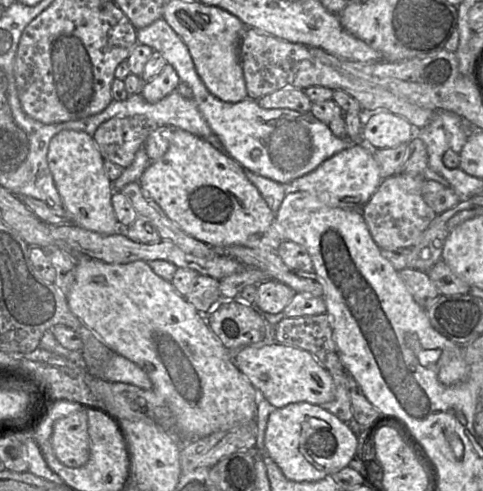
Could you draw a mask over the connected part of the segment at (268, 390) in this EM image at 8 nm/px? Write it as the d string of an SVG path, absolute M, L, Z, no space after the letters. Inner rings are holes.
M276 342L263 346L249 345L235 351L232 359L259 396L275 408L297 402L323 405L334 397L334 384L329 372L309 352L297 347Z

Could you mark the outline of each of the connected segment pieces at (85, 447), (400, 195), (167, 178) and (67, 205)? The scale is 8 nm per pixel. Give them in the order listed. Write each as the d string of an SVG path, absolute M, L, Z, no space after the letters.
M87 408L62 417L53 425L51 445L56 458L65 466L79 468L90 457Z
M395 174L383 178L369 201L360 208L373 240L381 250L394 251L412 247L437 214L424 201L421 175Z
M172 128L168 150L161 158L150 162L138 182L146 196L182 231L214 249L224 250L232 245L240 245L250 248L268 246L277 250L283 241L275 213L255 185L248 180L244 168L227 153L222 153L211 143L190 132Z
M61 130L53 136L49 143L47 161L55 186L62 199L62 208L74 225L102 235L112 235L123 231L112 206L112 196L115 192L113 182L105 172L105 160L92 136L83 131Z

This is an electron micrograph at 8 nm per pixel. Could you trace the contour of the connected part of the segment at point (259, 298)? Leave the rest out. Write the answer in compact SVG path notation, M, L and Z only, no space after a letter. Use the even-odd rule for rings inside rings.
M268 278L257 285L253 305L260 312L277 314L284 310L295 294L286 284Z

